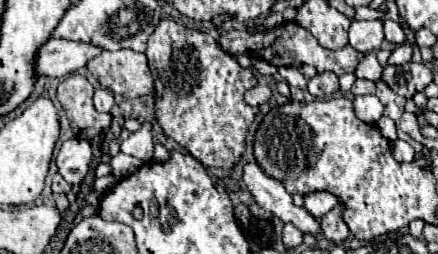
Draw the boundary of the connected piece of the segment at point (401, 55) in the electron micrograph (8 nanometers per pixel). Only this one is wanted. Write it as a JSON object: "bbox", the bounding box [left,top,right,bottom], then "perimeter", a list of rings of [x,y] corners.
{"bbox":[389,40,415,64],"perimeter":[[[405,40],[403,44],[399,44],[399,46],[395,48],[395,52],[393,52],[391,58],[389,58],[389,64],[405,64],[407,60],[411,60],[413,48],[415,48],[415,44],[409,42],[409,40]]]}

